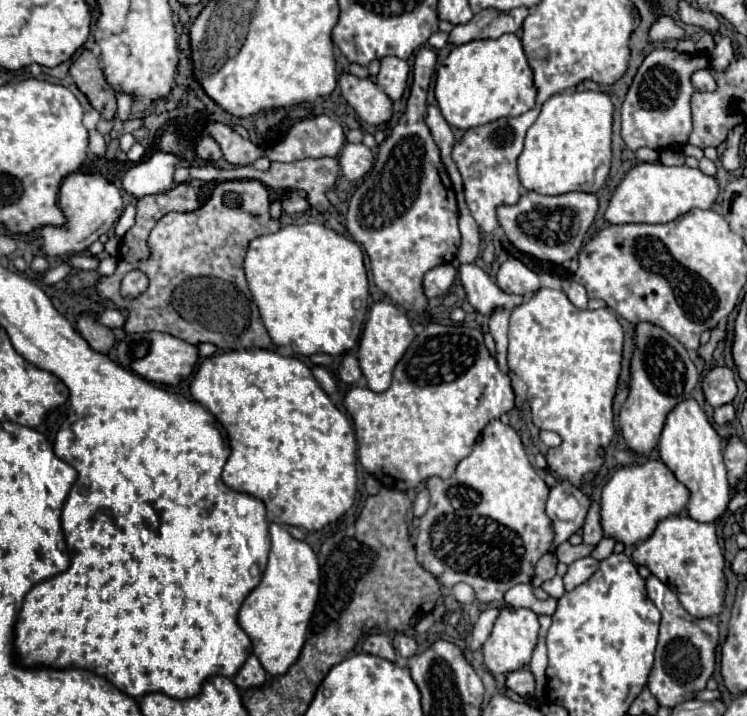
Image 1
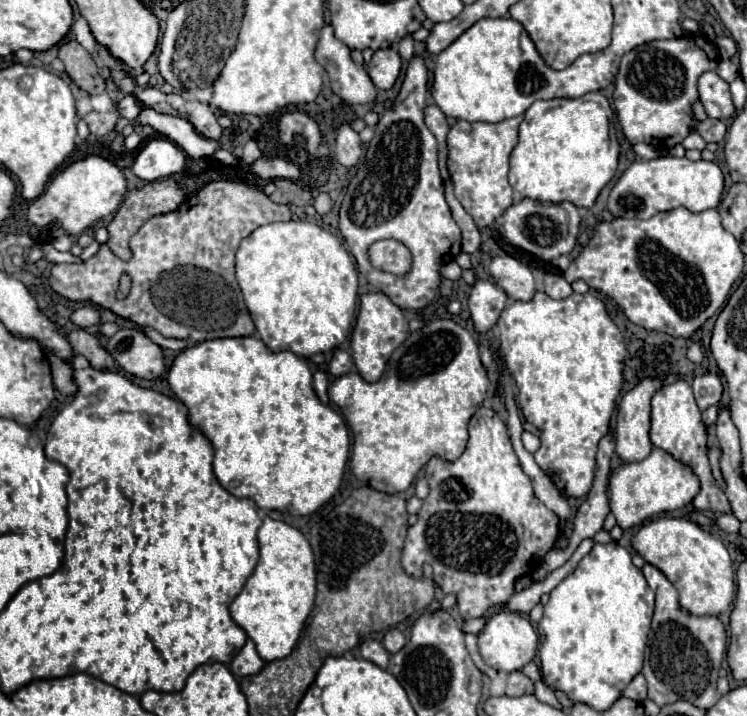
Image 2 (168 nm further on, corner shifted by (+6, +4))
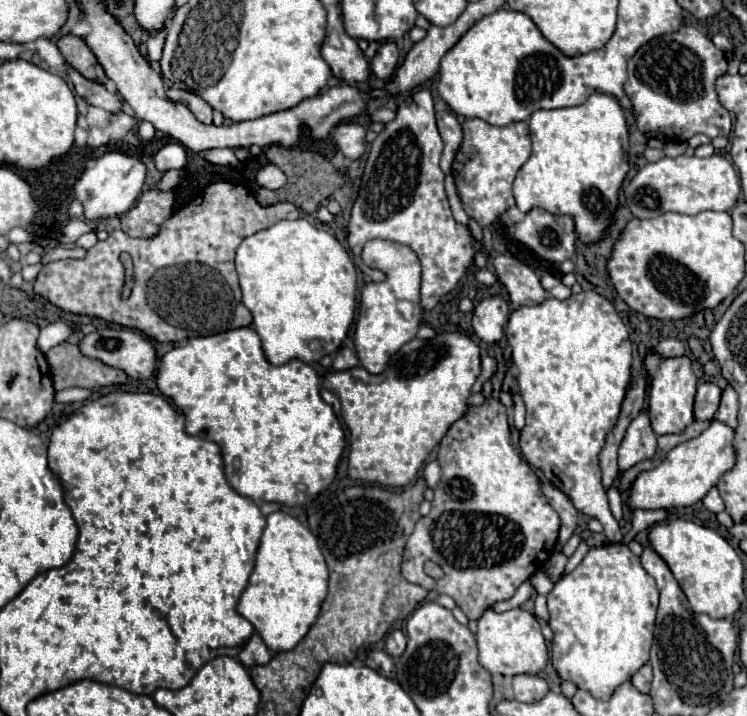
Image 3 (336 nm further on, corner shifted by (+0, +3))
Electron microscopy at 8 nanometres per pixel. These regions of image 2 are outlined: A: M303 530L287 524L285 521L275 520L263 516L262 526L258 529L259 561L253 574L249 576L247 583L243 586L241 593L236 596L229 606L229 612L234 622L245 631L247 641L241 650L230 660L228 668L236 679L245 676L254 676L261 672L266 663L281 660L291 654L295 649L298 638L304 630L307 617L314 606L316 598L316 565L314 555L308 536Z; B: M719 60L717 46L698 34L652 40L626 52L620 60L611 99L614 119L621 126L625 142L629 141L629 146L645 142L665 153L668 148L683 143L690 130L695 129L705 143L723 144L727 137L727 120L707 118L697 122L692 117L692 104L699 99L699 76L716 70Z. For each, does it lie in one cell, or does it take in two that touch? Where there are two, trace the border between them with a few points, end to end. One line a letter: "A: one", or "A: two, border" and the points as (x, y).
A: two, border (248, 639), (254, 644), (258, 655), (265, 663)
B: one

